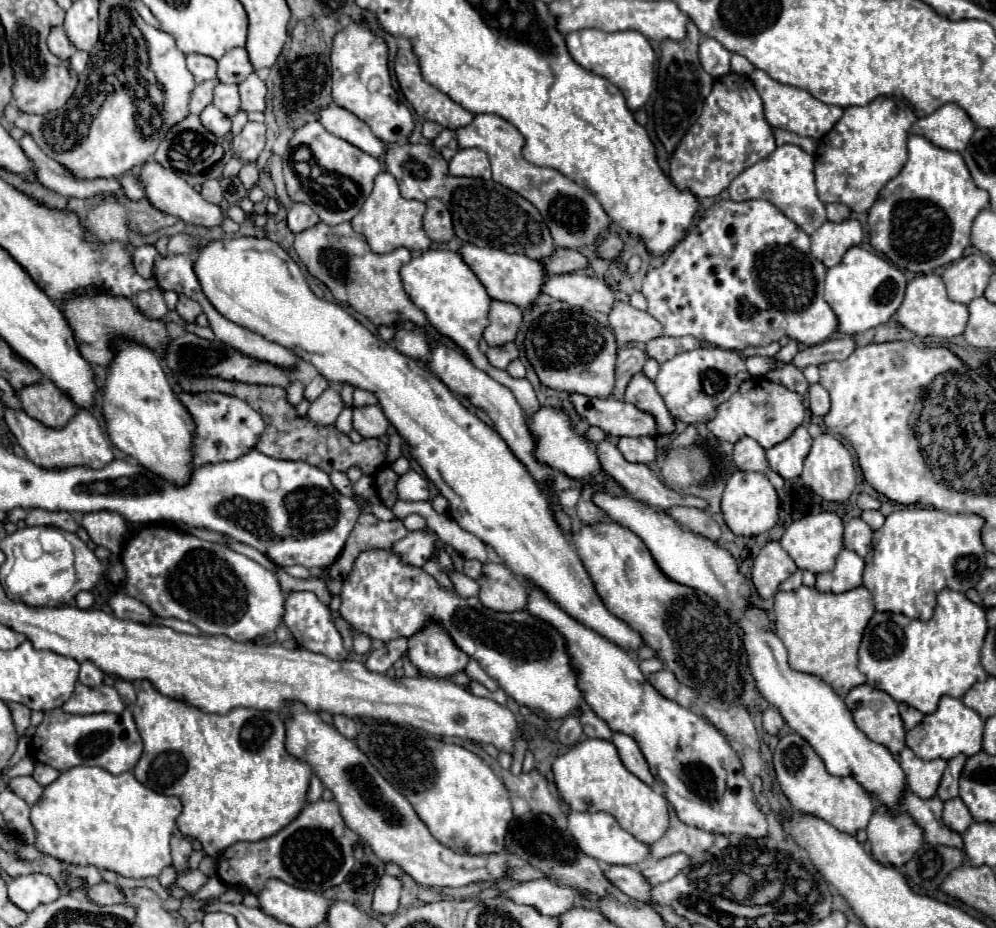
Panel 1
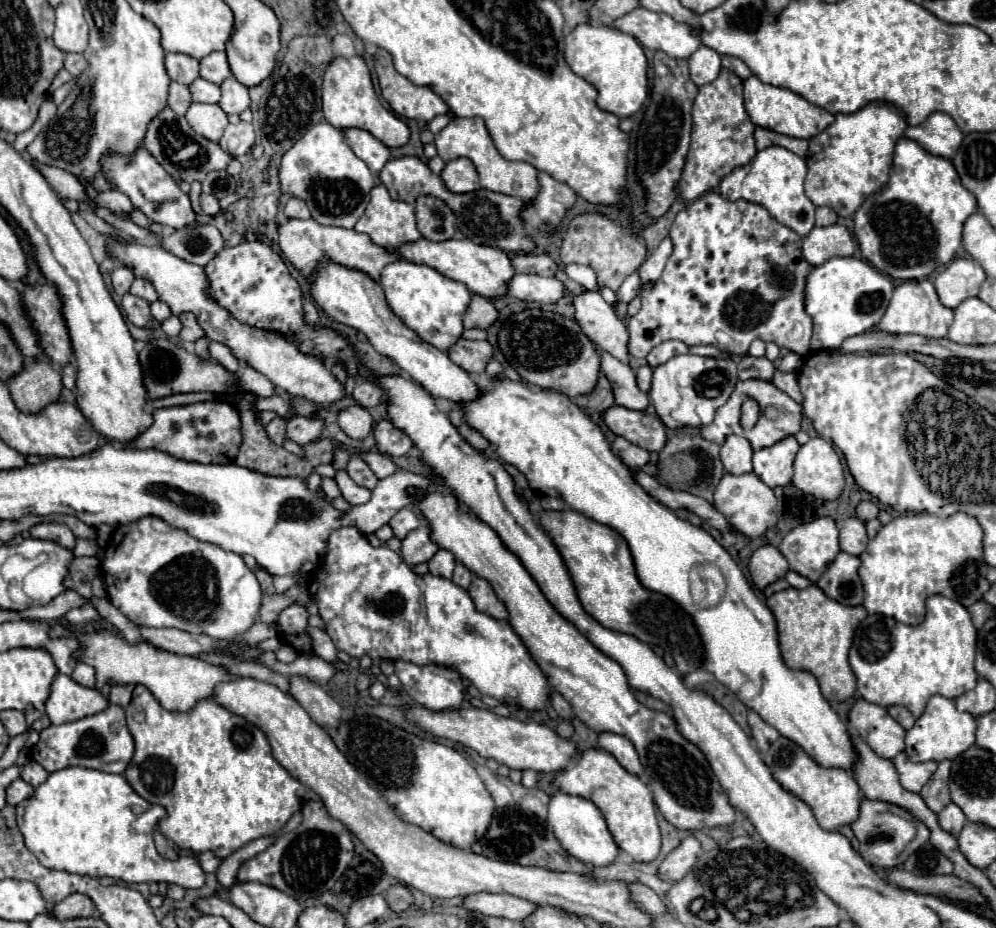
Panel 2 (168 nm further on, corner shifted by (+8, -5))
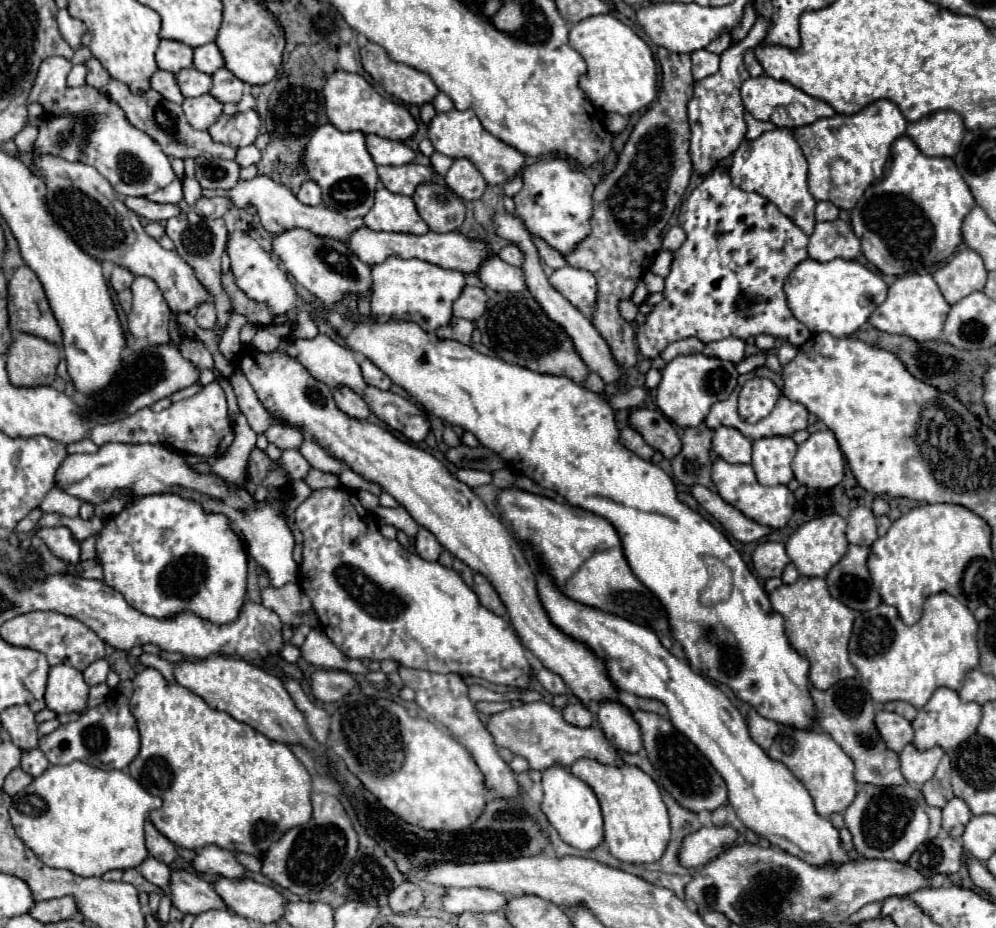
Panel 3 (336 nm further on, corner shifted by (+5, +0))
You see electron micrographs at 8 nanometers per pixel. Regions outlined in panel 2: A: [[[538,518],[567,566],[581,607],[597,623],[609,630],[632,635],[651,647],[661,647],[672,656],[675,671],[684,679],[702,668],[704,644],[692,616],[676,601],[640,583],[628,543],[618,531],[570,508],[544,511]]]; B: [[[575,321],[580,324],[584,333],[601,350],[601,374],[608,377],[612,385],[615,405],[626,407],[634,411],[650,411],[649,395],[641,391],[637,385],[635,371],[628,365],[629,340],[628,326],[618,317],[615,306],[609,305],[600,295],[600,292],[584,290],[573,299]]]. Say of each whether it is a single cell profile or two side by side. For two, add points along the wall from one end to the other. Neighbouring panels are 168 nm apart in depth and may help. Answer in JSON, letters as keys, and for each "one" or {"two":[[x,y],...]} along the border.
{"A":"one","B":{"two":[[602,351],[608,352],[621,362],[627,364]]}}

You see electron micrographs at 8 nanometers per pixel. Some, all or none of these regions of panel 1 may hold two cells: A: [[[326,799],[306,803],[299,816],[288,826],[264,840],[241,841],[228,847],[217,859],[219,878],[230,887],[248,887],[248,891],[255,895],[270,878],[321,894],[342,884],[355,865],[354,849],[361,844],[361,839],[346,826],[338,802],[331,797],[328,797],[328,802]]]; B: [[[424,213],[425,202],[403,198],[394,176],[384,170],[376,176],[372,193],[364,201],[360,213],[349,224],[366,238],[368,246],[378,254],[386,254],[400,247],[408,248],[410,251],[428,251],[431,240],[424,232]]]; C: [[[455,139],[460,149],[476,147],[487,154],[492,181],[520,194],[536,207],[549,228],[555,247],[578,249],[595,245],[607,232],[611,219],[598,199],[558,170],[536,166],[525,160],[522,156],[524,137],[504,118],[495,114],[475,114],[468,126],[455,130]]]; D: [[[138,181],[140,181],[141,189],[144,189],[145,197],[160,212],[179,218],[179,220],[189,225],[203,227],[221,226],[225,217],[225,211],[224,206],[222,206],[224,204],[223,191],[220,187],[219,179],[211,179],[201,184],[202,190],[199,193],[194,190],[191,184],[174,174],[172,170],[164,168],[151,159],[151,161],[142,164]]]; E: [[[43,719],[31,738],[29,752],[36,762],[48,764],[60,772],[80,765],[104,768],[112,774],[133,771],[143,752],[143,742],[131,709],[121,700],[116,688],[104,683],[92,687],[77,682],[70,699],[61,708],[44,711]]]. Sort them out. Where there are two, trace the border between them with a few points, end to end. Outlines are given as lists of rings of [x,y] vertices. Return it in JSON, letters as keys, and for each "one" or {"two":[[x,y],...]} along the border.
{"A":"one","B":"one","C":"one","D":{"two":[[201,193],[205,199],[221,205]]},"E":{"two":[[127,707],[119,712],[87,714],[74,714],[61,709]]}}

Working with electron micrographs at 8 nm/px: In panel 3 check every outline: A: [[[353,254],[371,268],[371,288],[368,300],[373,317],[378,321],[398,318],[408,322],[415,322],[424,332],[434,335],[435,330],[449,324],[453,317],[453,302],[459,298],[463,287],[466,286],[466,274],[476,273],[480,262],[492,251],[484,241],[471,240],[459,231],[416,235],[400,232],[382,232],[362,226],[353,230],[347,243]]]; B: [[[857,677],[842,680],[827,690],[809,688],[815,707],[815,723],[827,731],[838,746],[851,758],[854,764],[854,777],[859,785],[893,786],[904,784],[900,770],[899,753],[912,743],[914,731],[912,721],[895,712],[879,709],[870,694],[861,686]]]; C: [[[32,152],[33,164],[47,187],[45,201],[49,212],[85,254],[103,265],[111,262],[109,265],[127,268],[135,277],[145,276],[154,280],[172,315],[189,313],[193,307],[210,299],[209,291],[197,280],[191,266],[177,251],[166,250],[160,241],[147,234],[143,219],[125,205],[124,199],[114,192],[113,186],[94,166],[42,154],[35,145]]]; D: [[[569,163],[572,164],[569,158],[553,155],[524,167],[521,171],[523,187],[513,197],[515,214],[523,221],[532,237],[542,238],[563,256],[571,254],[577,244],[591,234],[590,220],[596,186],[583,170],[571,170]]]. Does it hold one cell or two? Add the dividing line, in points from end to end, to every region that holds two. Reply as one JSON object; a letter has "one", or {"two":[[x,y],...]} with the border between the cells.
{"A":{"two":[[370,266],[390,255],[398,255],[457,269],[463,275]]},"B":{"two":[[878,708],[874,715],[874,723],[878,733],[882,740],[898,754]]},"C":"one","D":"one"}

